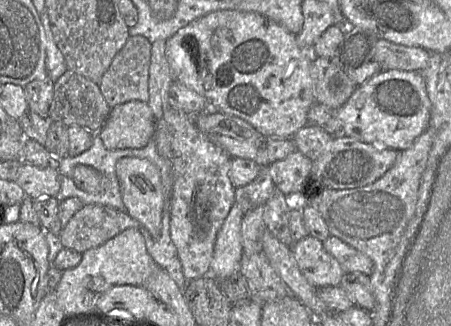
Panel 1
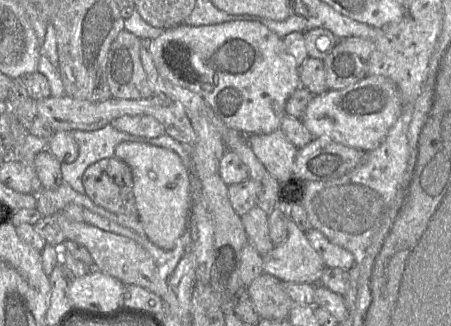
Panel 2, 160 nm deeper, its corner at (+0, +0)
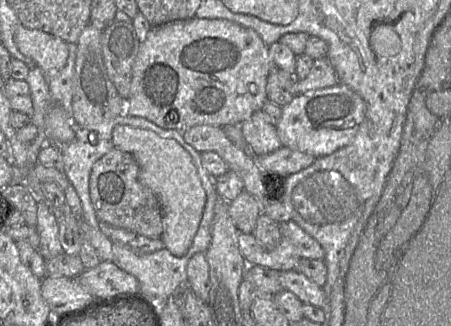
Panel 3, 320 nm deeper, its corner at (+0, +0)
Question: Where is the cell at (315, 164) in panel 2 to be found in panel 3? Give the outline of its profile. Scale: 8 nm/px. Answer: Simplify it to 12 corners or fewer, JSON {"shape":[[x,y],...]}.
{"shape":[[281,147],[255,156],[272,176],[287,177],[309,167],[313,155]]}

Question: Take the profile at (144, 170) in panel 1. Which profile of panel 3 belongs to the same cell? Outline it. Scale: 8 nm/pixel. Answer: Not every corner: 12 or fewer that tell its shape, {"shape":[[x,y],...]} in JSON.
{"shape":[[117,125],[158,198],[165,249],[192,245],[206,192],[190,154],[148,129]]}

